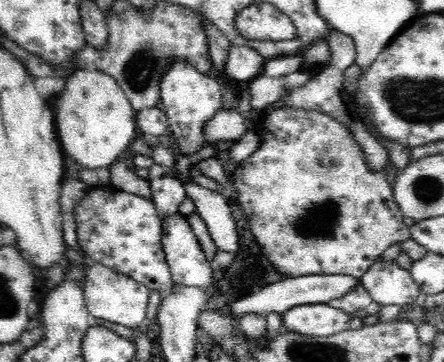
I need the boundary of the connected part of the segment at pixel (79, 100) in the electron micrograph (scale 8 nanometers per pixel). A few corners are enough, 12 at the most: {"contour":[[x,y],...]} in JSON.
{"contour":[[75,70],[52,106],[69,163],[110,167],[134,139],[117,80]]}

